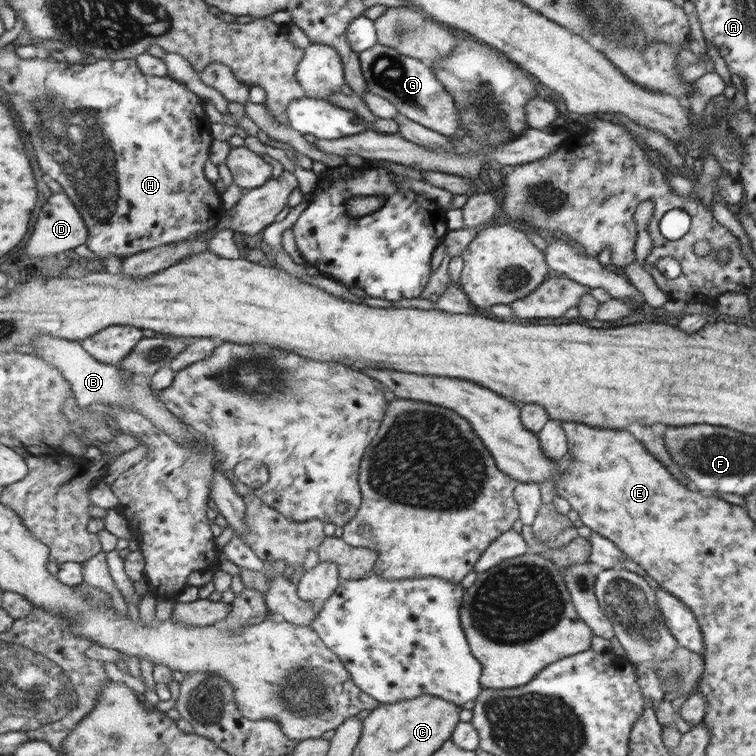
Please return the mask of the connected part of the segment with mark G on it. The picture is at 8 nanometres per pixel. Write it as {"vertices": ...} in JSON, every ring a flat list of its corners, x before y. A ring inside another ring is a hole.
{"vertices":[[380,42,359,53,359,63,365,76,366,90,388,100,398,110,398,114,441,136,451,136,457,130,458,110,454,106,454,99,433,75,433,64,429,66,419,59,399,55,387,43]]}

